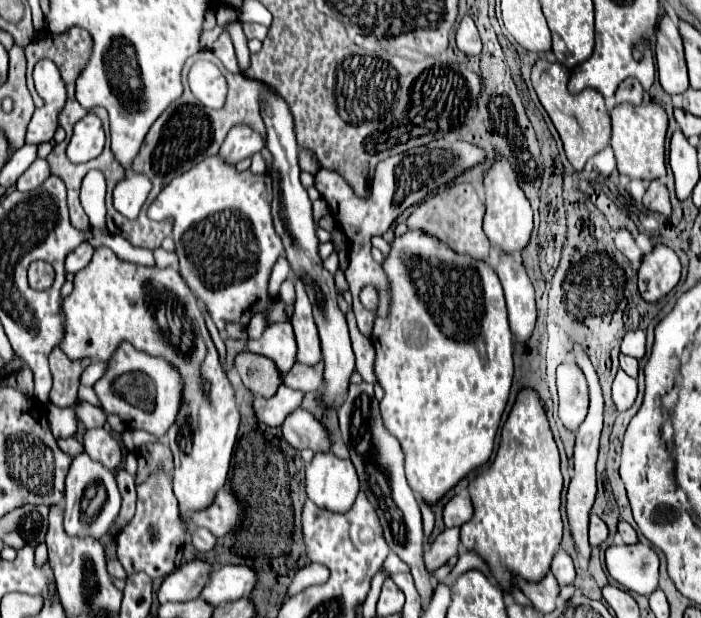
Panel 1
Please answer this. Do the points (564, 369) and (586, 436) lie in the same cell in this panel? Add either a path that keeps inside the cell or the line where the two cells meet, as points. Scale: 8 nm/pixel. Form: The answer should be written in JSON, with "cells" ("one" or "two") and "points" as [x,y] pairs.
{"cells":"two","points":[[572,359],[582,369],[589,388],[589,410],[586,419],[580,424],[576,433]]}

